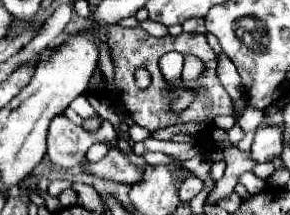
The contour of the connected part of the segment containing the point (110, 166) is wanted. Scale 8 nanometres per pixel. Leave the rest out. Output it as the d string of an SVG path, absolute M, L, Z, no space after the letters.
M112 145L108 155L98 163L86 163L84 173L98 177L98 179L110 179L124 185L136 185L142 181L144 169L132 165L126 155L118 149L118 145Z

